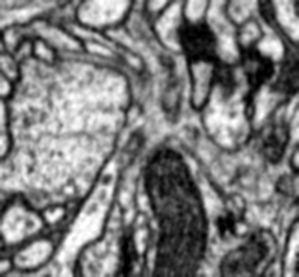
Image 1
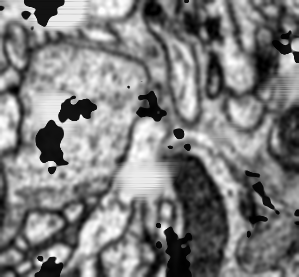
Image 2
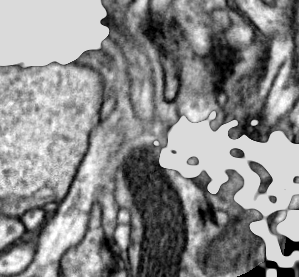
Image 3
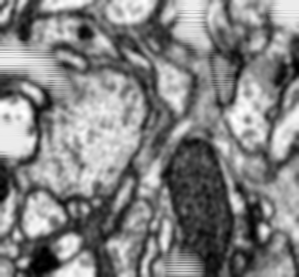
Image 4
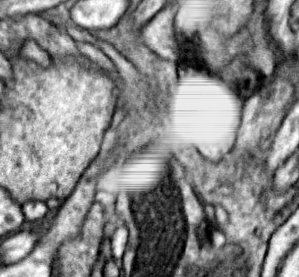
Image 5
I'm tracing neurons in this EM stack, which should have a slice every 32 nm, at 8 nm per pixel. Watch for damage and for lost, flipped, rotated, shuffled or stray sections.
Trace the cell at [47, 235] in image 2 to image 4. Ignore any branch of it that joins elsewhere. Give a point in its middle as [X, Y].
[42, 215]

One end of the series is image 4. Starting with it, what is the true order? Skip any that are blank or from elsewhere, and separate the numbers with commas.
4, 5, 1, 3, 2

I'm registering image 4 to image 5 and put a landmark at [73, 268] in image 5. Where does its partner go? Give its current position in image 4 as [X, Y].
[120, 266]

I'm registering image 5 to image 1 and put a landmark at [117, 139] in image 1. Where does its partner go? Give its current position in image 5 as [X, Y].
[102, 140]

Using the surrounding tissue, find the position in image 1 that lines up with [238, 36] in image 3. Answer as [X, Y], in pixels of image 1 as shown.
[270, 48]

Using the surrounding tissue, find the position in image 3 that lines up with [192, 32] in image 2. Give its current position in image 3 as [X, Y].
[148, 37]

